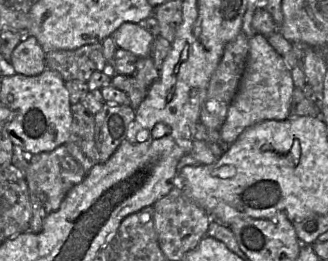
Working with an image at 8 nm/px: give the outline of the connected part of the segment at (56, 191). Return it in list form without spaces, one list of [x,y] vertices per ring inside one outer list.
[[[65,144],[50,152],[29,156],[29,164],[24,175],[29,190],[31,207],[31,221],[28,231],[38,233],[43,228],[46,215],[60,207],[67,193],[79,184],[88,172],[73,158]]]

